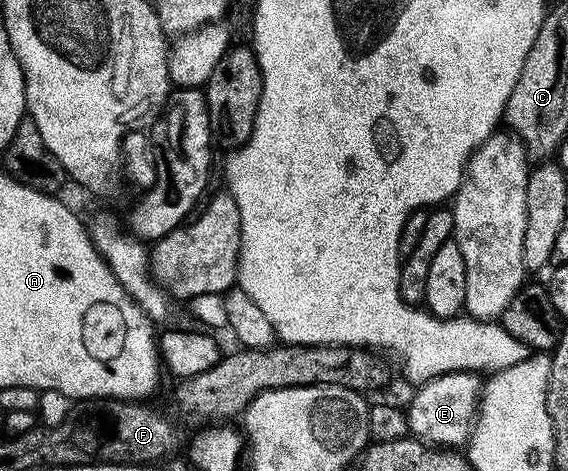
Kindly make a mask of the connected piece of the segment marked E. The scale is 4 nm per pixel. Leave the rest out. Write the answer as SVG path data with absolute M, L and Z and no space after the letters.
M466 371L450 372L437 378L431 378L429 382L423 383L417 390L420 391L413 396L412 403L406 406L408 429L411 437L419 438L420 441L437 448L463 447L469 441L476 412L480 405L480 396L482 393L481 375Z

